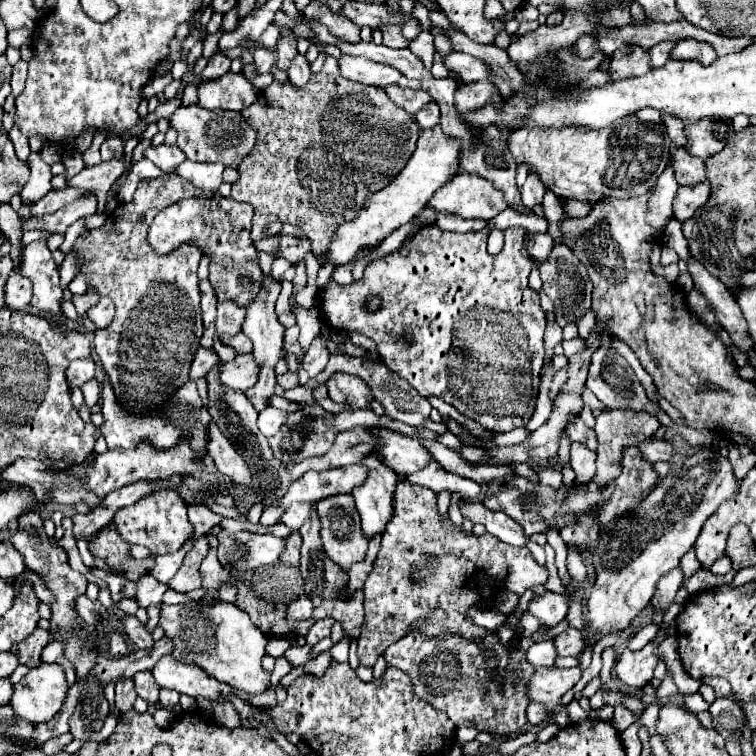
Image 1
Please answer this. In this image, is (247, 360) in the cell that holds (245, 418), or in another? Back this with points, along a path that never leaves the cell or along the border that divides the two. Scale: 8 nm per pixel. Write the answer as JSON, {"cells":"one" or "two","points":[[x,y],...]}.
{"cells":"two","points":[[217,367],[218,379],[221,384],[224,384],[227,388],[230,388],[231,390],[240,390],[245,393]]}

